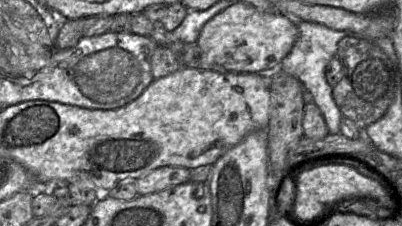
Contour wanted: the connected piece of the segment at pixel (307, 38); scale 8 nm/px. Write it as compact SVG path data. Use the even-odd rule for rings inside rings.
M297 21L297 27L297 40L291 51L280 63L280 68L302 82L310 99L320 108L329 133L339 134L343 115L334 101L333 87L326 80L326 67L331 59L336 56L339 42L344 37L353 37L355 33L333 30L322 24L309 21Z

